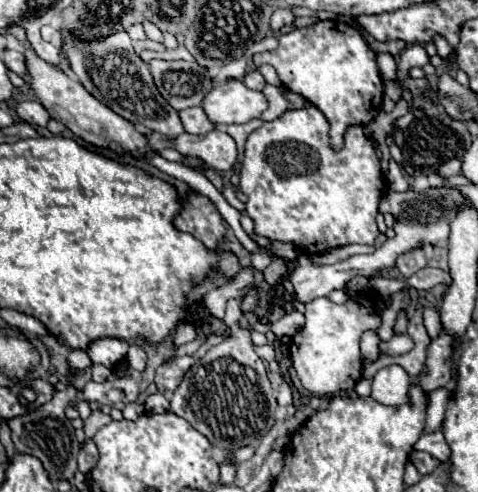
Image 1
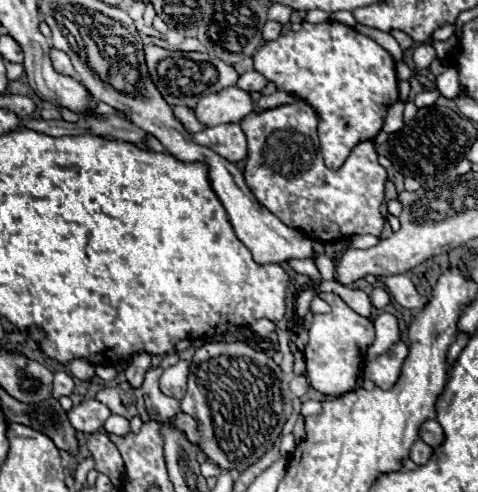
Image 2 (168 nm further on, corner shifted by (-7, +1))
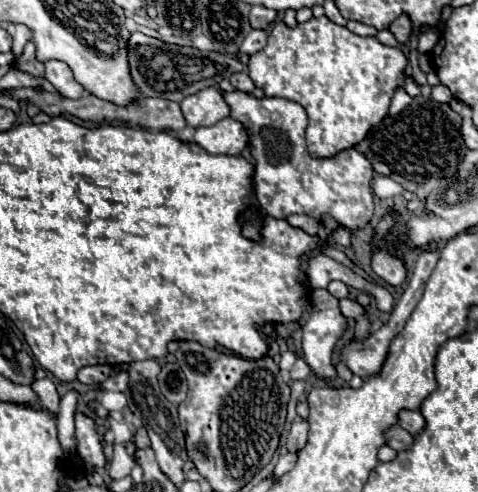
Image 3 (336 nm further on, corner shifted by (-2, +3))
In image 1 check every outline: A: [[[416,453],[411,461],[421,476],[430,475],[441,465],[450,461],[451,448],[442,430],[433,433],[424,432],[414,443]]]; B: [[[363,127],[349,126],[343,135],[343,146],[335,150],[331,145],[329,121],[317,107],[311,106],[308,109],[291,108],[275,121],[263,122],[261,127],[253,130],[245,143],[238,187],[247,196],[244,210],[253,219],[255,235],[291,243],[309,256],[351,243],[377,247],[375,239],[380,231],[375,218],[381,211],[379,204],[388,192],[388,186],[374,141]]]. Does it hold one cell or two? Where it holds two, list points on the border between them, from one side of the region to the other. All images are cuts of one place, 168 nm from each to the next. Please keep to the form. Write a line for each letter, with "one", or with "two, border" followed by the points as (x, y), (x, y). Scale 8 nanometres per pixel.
A: two, border (416, 450), (425, 450), (441, 462)
B: one

